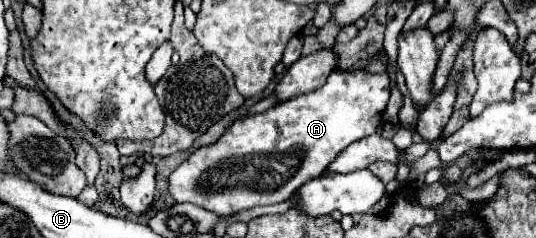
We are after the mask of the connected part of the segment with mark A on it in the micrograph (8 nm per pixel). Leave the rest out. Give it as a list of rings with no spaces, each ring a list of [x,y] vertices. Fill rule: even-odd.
[[[334,71],[322,87],[274,105],[264,113],[238,119],[216,143],[196,149],[190,159],[170,175],[170,195],[176,199],[176,203],[192,203],[216,215],[234,215],[258,205],[286,201],[304,181],[308,181],[308,177],[320,175],[350,143],[376,133],[390,97],[390,87],[390,75],[386,71]],[[222,171],[230,171],[230,177],[222,179]],[[244,175],[252,175],[252,183],[248,183]]]

